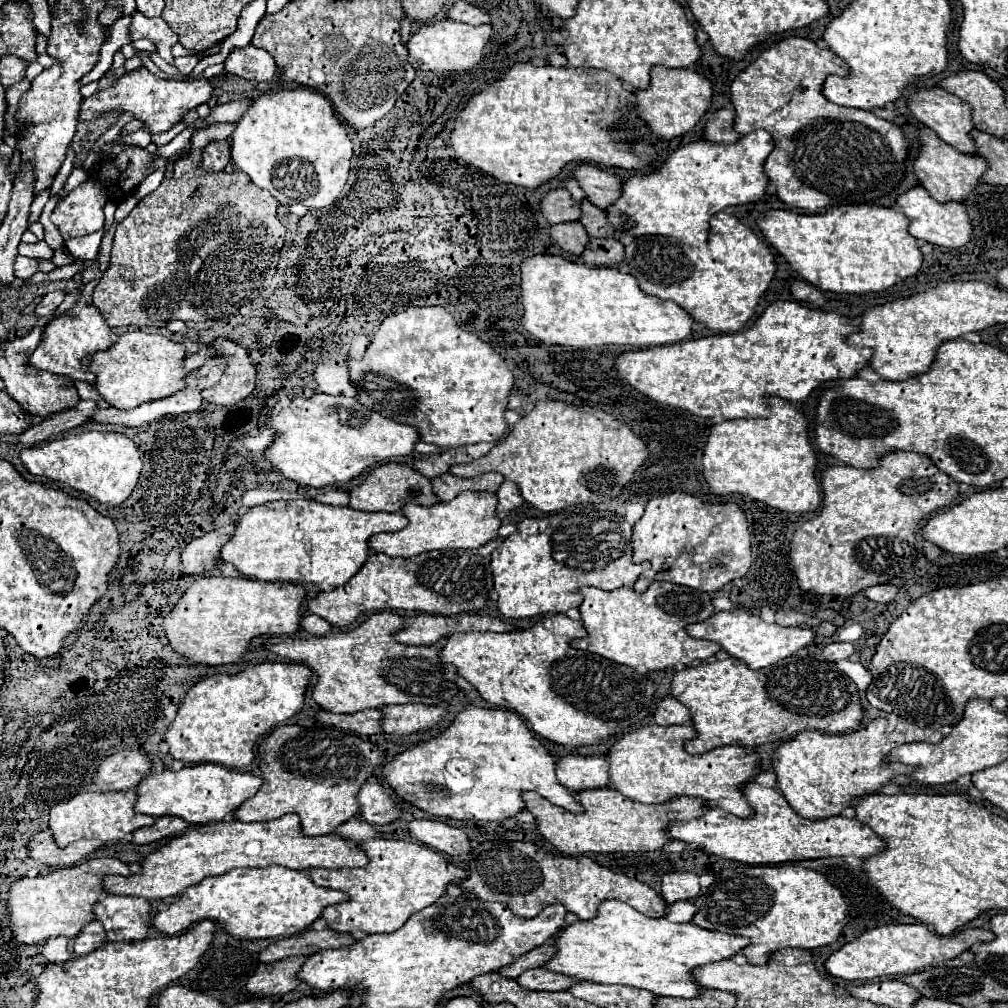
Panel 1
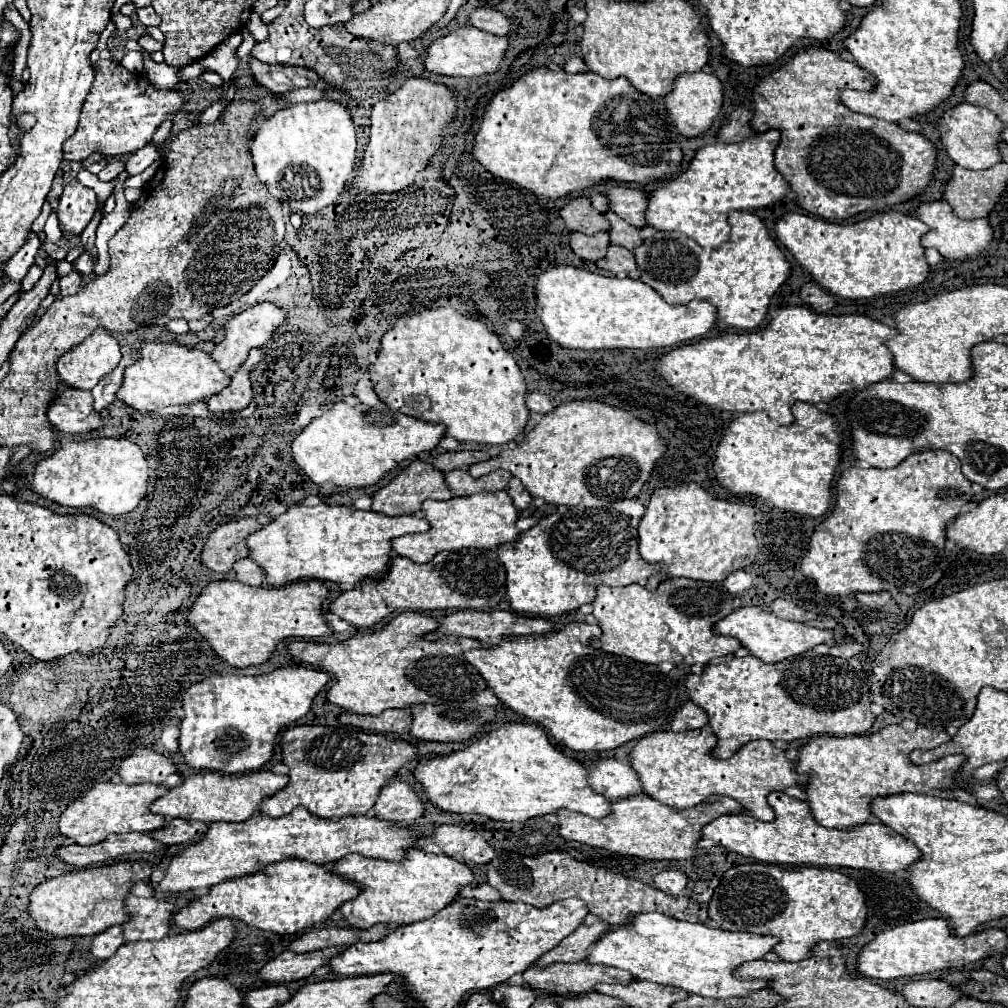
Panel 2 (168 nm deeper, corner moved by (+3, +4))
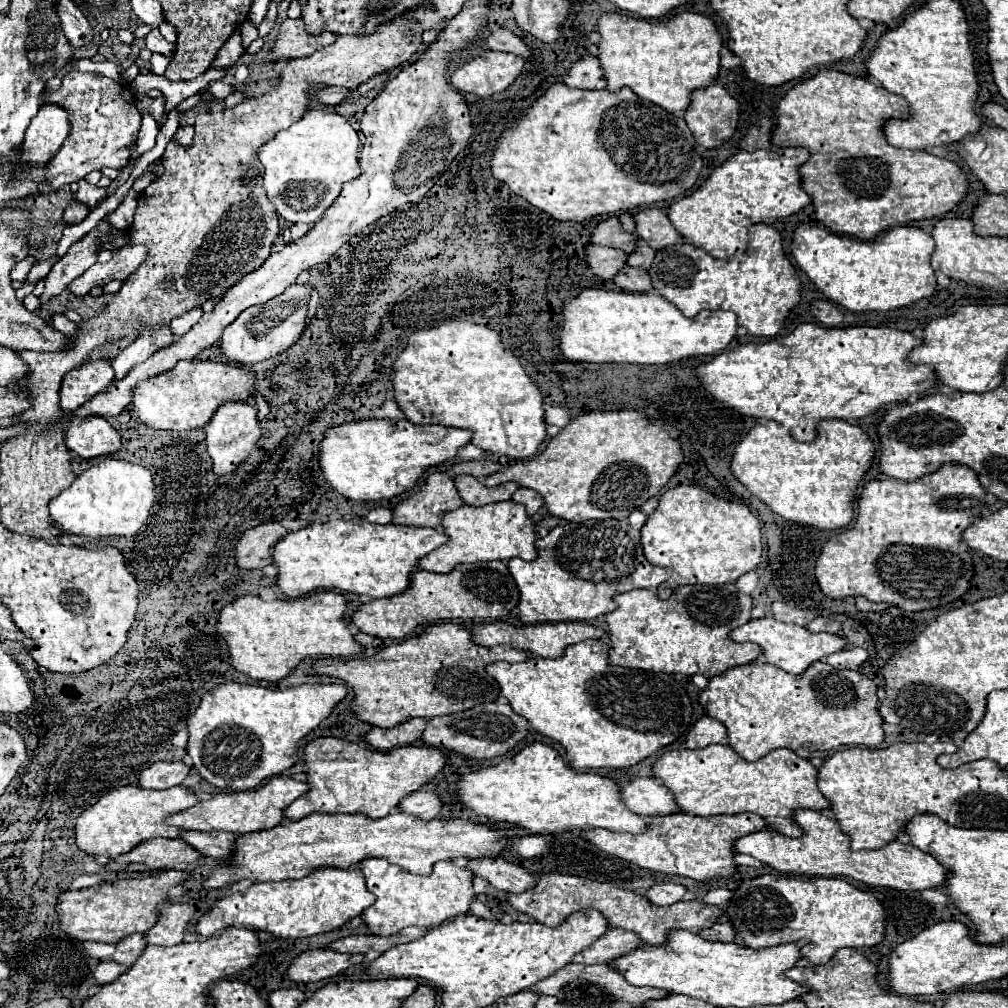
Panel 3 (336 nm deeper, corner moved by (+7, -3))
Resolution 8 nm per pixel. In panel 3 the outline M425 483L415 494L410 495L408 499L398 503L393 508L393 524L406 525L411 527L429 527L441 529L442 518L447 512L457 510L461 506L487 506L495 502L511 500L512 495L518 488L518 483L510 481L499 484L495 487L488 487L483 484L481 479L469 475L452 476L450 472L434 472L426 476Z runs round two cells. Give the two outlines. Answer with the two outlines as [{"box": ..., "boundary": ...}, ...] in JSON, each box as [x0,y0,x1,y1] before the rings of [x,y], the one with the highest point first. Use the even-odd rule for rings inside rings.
[{"box":[393,472,465,529],"boundary":[[[434,472],[426,476],[425,483],[415,494],[410,495],[408,499],[398,503],[393,508],[393,524],[406,525],[411,527],[429,527],[441,529],[442,518],[447,512],[457,510],[465,505],[458,489],[454,484],[454,476],[450,472]]]},{"box":[454,475,521,507],"boundary":[[[469,475],[454,476],[454,484],[465,505],[476,507],[511,500],[514,492],[521,488],[518,483],[513,481],[488,487],[483,484],[481,479]]]}]

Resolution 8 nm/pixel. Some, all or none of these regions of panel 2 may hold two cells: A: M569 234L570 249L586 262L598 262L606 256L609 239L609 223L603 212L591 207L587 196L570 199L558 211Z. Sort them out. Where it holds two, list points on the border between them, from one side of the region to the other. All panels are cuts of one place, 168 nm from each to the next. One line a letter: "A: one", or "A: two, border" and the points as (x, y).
A: two, border (570, 232), (572, 230), (580, 230), (585, 234), (594, 234), (600, 230), (607, 232)

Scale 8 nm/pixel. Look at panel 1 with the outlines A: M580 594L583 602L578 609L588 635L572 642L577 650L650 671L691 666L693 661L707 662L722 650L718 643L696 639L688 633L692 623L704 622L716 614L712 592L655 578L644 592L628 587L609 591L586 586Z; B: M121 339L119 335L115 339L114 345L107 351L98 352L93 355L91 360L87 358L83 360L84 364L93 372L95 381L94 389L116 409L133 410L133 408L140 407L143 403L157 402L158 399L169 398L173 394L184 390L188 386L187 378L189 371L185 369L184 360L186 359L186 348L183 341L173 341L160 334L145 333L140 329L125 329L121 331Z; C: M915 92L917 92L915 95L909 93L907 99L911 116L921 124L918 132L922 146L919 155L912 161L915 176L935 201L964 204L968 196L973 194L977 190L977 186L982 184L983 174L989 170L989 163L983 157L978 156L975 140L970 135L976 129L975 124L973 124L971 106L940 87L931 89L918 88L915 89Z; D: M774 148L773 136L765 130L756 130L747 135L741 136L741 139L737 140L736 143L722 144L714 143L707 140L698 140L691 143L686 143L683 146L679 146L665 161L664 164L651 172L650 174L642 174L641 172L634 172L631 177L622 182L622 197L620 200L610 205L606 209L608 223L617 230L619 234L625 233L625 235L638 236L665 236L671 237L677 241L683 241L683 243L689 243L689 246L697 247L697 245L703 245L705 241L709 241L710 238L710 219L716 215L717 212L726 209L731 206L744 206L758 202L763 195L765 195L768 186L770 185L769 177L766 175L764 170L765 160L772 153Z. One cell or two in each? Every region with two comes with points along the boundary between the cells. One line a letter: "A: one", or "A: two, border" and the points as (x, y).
A: one
B: one
C: two, border (921, 125), (932, 130), (942, 140), (964, 154), (977, 156)
D: one

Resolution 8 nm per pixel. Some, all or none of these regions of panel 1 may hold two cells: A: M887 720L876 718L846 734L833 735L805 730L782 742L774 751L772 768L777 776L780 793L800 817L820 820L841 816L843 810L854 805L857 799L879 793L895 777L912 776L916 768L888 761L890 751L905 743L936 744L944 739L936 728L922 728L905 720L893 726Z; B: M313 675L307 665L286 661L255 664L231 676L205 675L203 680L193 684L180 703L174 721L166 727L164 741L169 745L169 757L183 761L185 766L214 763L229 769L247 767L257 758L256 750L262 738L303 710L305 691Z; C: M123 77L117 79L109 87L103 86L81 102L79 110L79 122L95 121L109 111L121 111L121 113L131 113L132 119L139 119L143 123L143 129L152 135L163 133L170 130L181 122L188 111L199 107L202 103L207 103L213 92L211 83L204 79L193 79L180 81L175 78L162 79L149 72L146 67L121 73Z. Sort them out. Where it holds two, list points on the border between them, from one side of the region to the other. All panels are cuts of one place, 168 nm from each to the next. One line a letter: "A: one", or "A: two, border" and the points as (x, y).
A: one
B: one
C: one

